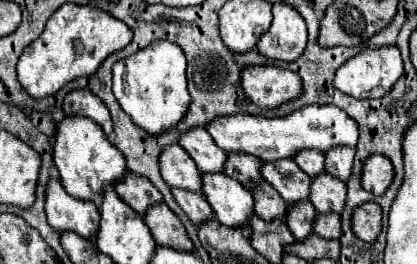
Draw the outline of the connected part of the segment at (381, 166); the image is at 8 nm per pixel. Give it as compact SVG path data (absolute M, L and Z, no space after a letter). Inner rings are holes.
M376 154L364 162L360 182L362 182L362 188L372 192L374 196L384 194L392 182L392 178L394 178L394 168L386 156Z

